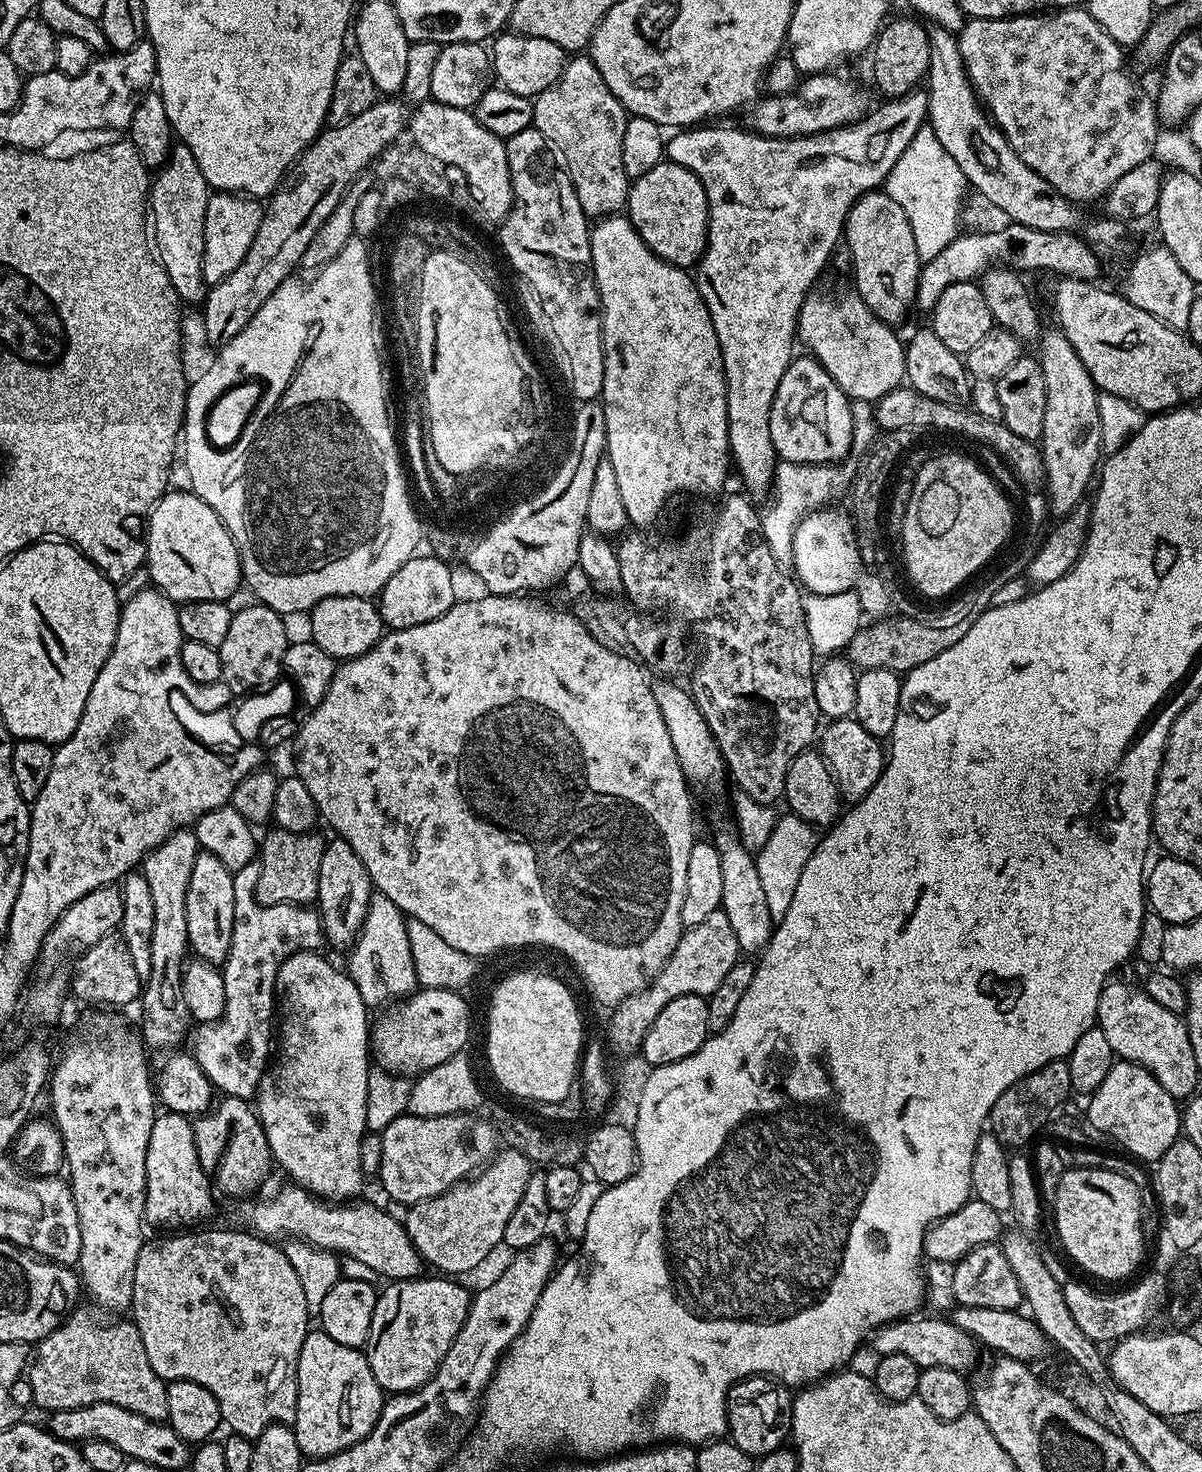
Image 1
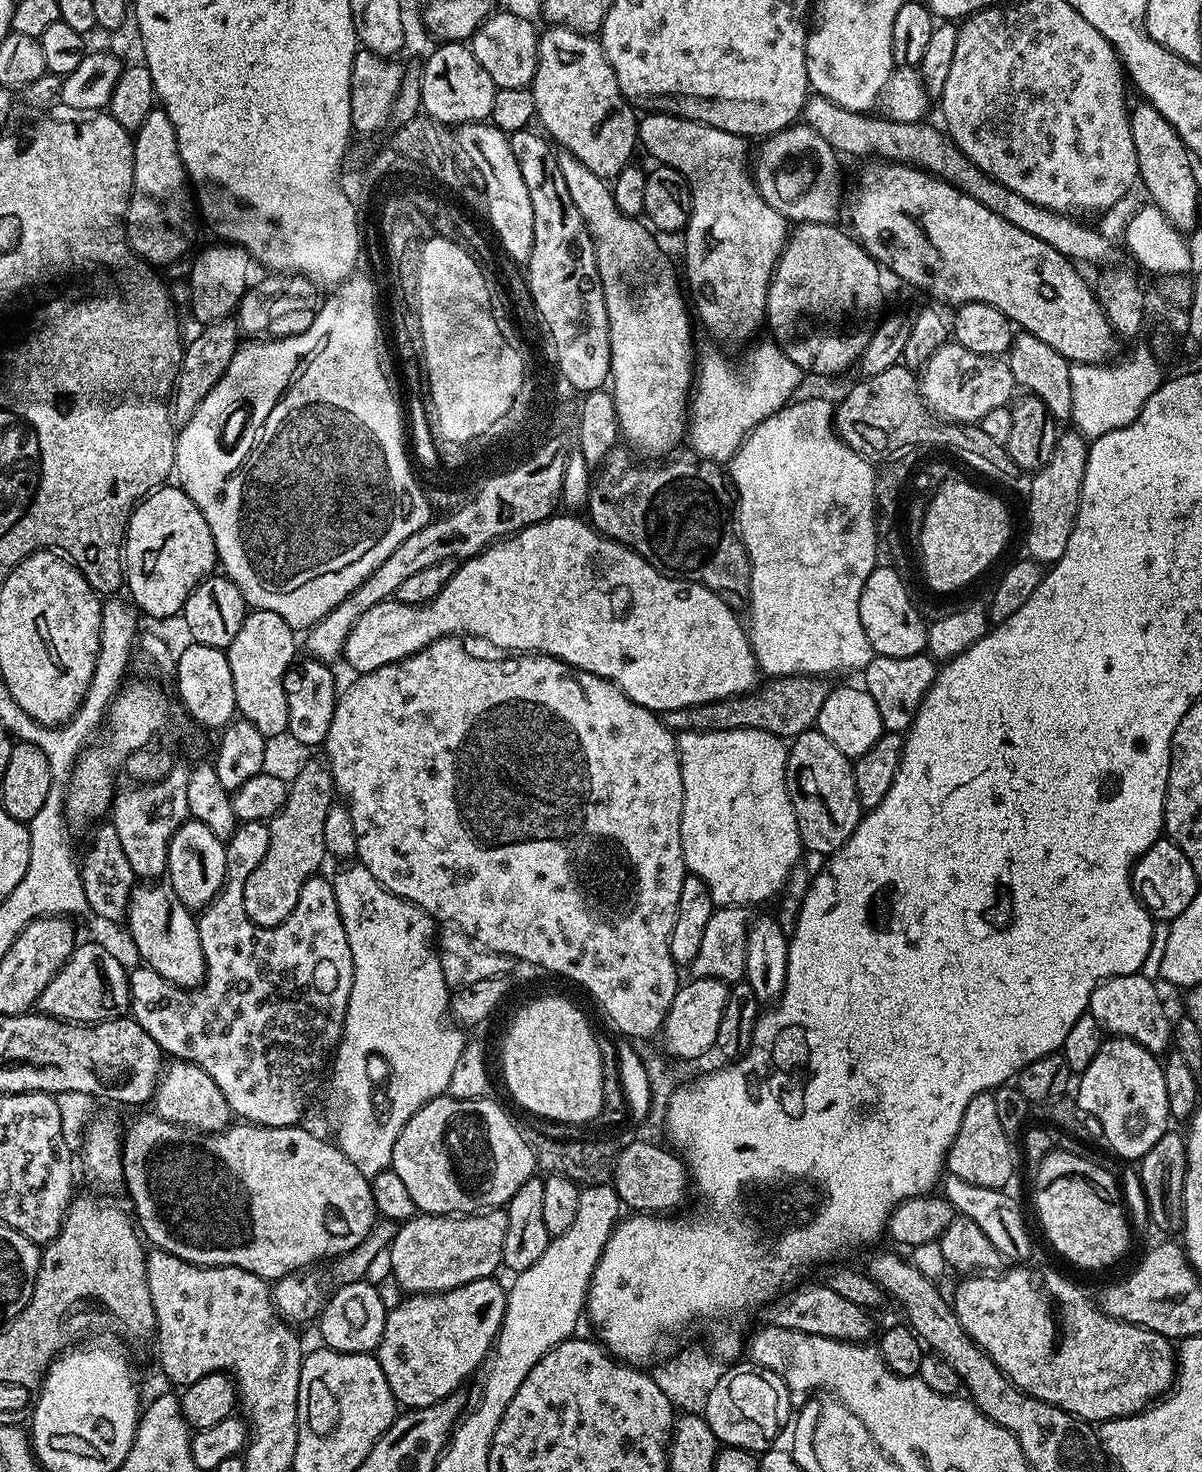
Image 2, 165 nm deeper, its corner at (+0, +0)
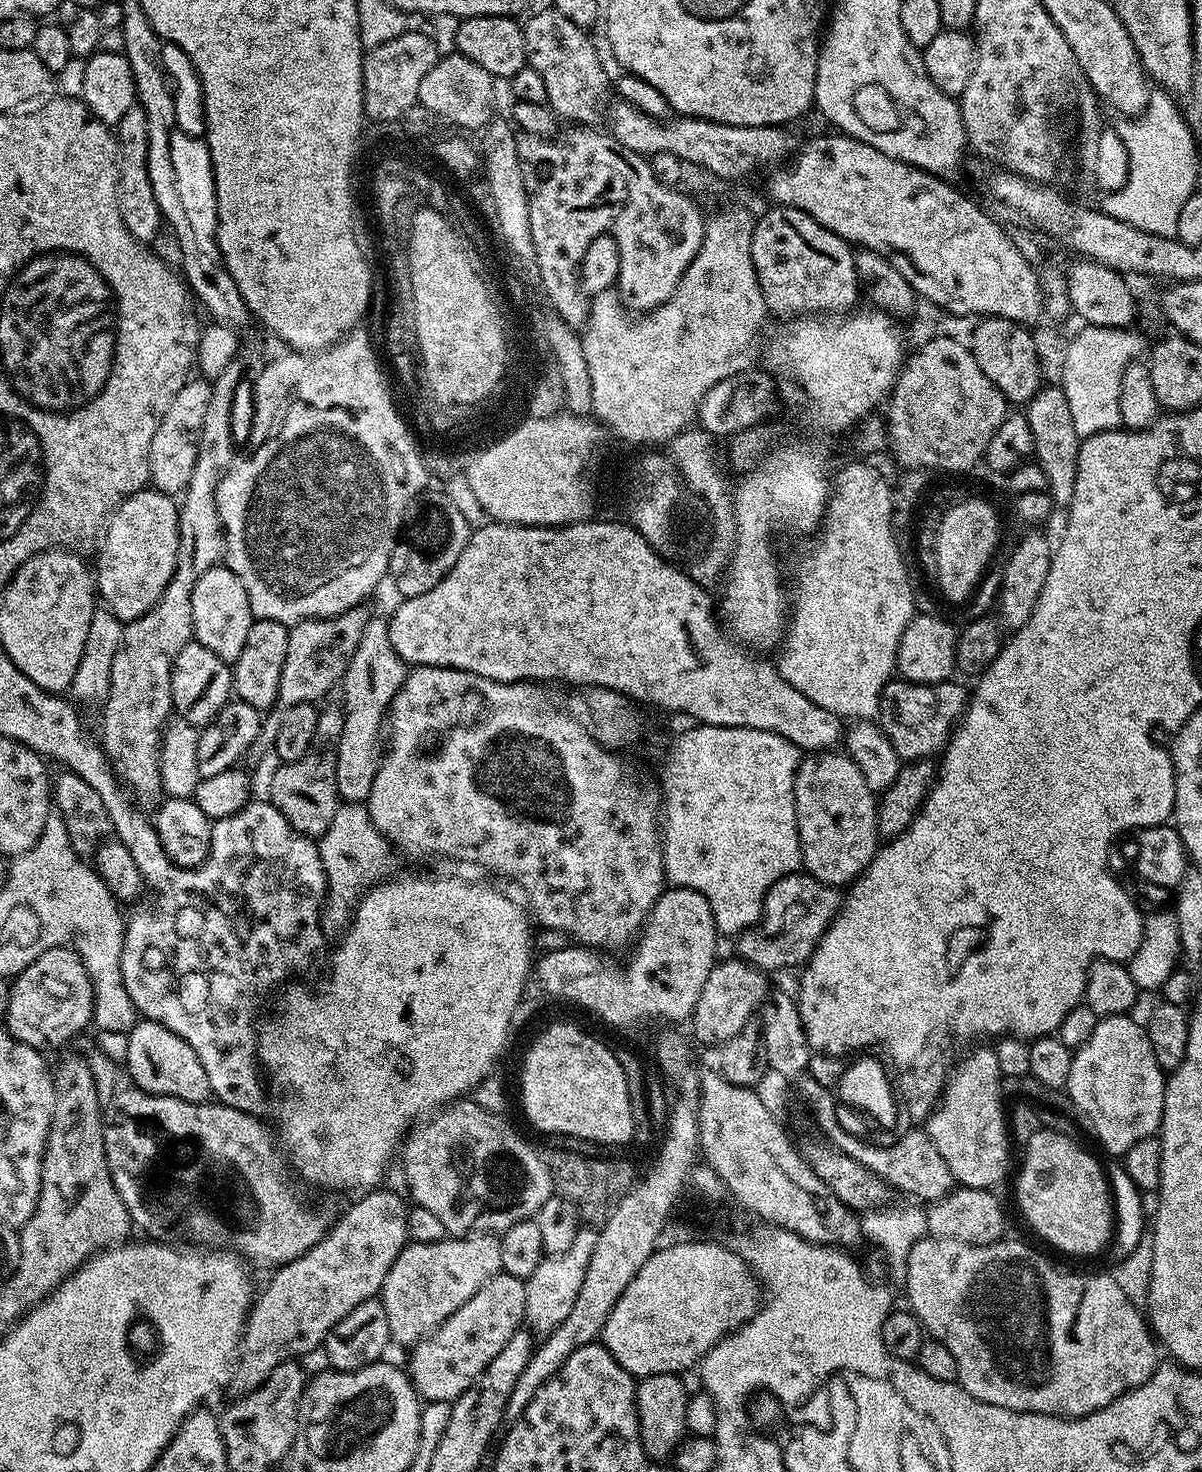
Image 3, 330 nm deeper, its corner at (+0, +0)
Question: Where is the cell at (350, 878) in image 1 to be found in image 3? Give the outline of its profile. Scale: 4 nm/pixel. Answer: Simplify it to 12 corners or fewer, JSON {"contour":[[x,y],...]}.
{"contour":[[373,615],[344,672],[336,785],[364,804],[406,665]]}

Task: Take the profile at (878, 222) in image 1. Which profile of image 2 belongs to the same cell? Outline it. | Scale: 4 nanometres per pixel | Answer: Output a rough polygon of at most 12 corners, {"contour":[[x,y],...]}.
{"contour":[[797,122],[759,141],[754,179],[790,222],[830,224],[838,153]]}

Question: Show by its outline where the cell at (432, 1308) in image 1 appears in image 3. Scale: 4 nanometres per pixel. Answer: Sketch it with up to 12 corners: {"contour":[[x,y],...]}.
{"contour":[[501,1270],[415,1344],[421,1401],[457,1400],[525,1323]]}

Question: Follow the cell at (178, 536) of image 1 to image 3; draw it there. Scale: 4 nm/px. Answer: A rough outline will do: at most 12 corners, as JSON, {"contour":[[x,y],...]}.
{"contour":[[173,497],[121,499],[98,544],[99,599],[123,622],[174,574]]}

